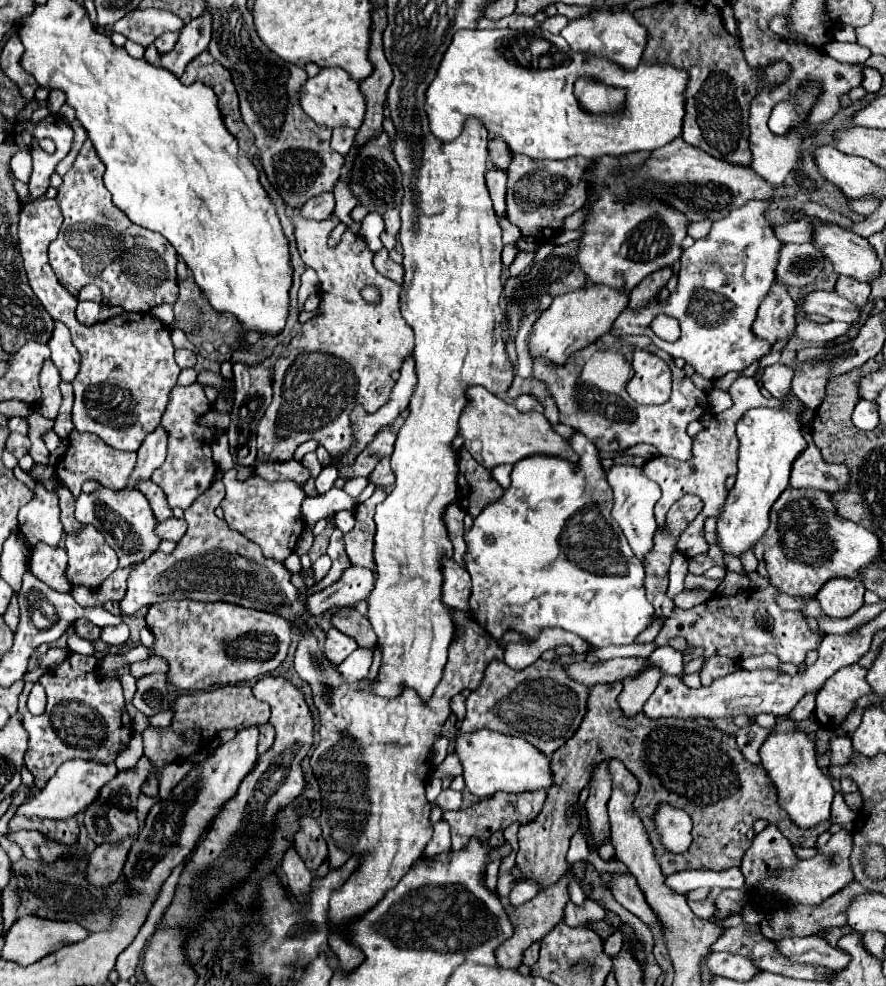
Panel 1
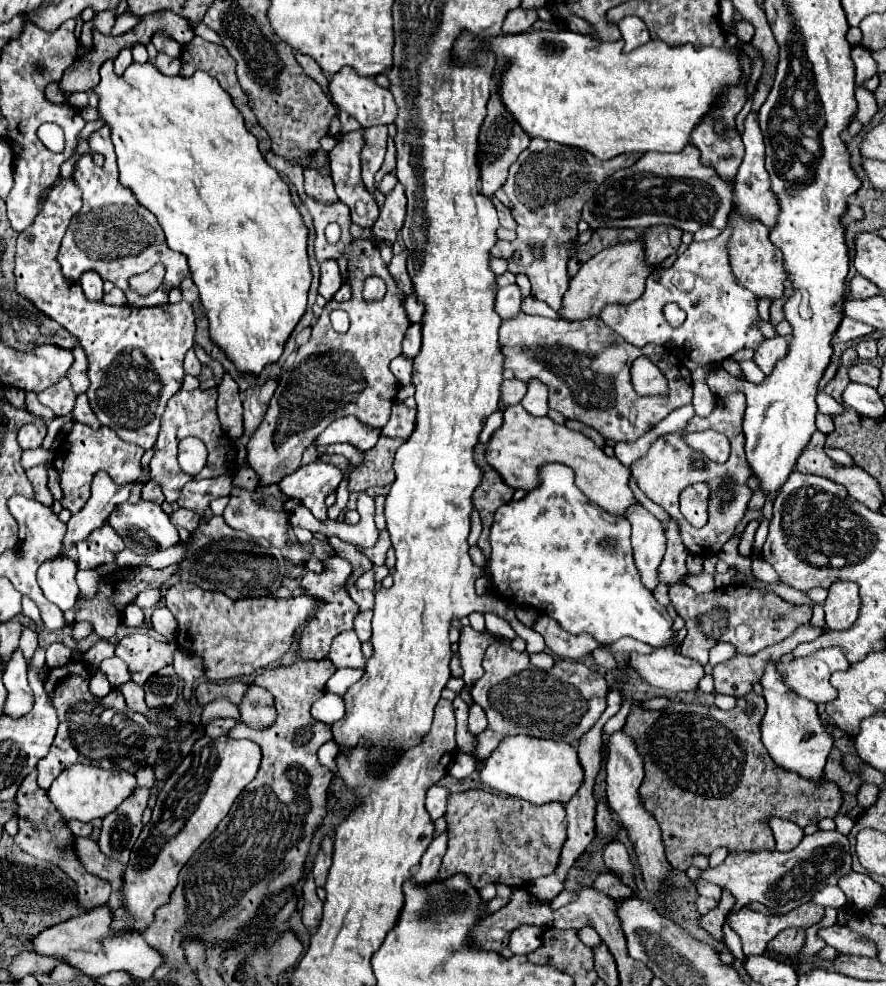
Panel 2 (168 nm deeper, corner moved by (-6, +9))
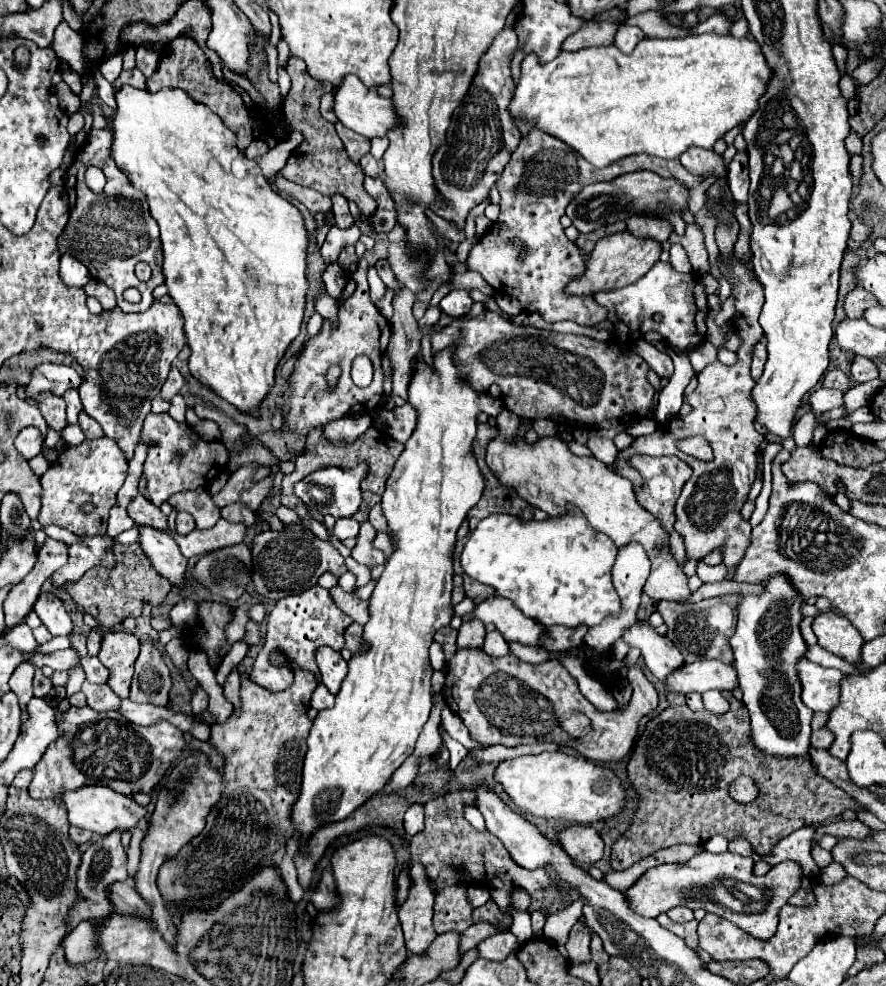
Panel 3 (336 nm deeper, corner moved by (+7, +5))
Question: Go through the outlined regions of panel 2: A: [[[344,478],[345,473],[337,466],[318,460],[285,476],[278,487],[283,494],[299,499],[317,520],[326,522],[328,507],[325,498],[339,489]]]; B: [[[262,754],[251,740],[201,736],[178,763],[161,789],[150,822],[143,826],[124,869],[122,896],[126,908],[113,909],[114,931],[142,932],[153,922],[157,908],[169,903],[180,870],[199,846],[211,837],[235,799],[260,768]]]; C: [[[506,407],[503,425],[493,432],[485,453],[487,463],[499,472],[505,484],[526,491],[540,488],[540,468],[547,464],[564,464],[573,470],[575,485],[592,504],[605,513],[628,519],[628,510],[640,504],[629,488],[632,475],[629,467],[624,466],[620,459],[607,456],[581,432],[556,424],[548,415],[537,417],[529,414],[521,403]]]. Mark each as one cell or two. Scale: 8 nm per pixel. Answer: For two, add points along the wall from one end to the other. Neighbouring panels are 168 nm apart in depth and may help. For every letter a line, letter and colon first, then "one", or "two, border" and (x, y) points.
A: one
B: one
C: one

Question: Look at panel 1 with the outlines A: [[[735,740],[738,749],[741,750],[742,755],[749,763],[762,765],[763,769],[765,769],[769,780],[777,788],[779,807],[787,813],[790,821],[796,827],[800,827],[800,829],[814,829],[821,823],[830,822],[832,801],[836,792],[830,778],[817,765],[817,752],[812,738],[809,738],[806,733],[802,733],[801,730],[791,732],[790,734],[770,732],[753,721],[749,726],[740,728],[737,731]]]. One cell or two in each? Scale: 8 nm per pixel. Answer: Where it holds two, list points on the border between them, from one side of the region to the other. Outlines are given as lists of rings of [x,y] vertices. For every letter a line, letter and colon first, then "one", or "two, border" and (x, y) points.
A: two, border (770, 732), (760, 744), (759, 756), (762, 764)

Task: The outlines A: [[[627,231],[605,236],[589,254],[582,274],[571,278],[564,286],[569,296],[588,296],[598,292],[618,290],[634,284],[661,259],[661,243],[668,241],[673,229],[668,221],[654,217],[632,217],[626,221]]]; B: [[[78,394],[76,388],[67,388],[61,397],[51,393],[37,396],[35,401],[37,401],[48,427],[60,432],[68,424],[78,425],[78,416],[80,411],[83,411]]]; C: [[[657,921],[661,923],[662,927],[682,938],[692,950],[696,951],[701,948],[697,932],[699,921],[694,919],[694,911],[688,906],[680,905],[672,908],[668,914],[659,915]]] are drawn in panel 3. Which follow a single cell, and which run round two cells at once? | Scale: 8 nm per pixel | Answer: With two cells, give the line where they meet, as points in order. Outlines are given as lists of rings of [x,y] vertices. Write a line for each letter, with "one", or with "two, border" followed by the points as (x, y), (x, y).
A: two, border (626, 231), (636, 237), (642, 239), (651, 238), (660, 243)
B: two, border (61, 396), (66, 407), (66, 420), (69, 423)
C: two, border (668, 914), (673, 921), (681, 922), (693, 919)

